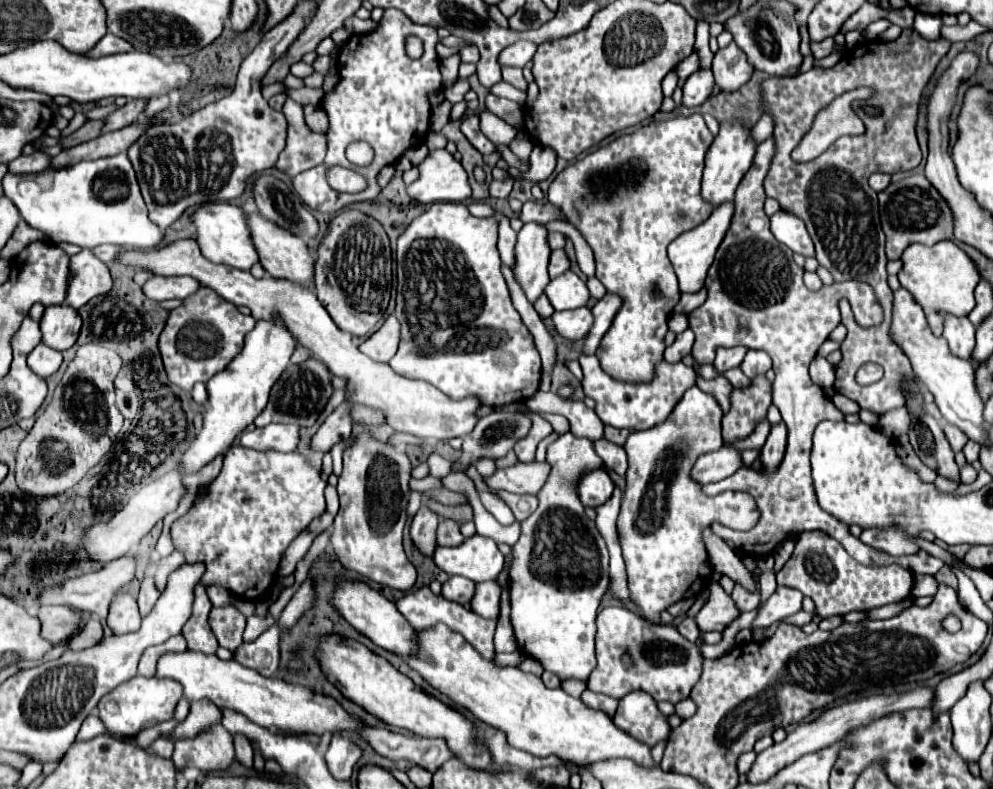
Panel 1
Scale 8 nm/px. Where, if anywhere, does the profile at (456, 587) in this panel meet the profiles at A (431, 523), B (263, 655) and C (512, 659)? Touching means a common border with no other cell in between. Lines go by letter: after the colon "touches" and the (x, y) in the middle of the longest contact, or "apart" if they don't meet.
A: apart
B: apart
C: apart

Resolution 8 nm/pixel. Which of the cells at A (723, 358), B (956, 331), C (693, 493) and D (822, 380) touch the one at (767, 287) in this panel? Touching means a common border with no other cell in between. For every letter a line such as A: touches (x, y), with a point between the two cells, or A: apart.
A: touches (728, 347)
B: apart
C: touches (754, 502)
D: touches (811, 376)

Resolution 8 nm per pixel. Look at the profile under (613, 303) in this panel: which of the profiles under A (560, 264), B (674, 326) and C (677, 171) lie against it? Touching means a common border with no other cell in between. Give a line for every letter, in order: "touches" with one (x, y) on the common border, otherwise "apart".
A: apart
B: apart
C: touches (613, 318)

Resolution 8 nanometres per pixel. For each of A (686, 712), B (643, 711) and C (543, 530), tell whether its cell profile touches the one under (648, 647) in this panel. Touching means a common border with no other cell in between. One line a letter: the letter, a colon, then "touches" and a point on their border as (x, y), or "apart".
A: touches (681, 700)
B: touches (640, 690)
C: touches (595, 658)

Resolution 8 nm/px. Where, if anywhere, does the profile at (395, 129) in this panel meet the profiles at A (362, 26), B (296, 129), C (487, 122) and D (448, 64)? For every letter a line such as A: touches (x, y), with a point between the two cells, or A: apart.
A: touches (367, 33)
B: touches (316, 165)
C: apart
D: touches (440, 74)

